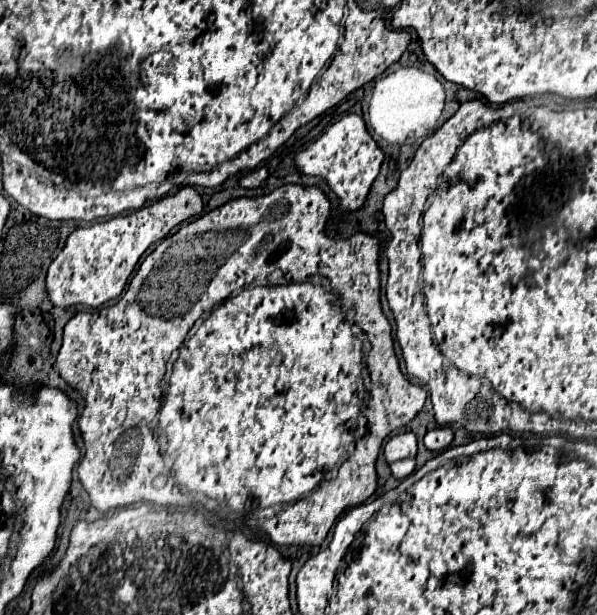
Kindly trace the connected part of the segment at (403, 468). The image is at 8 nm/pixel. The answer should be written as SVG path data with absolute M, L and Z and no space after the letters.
M409 457L409 459L395 461L395 463L391 463L391 471L393 471L395 479L405 479L415 471L415 459Z

